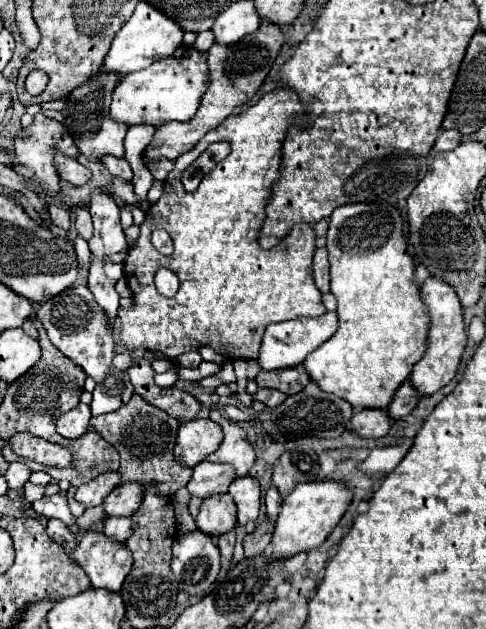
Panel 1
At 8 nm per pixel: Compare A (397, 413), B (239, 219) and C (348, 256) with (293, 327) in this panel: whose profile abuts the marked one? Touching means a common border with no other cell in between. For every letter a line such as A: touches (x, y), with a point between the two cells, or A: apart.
A: apart
B: touches (283, 321)
C: touches (327, 339)

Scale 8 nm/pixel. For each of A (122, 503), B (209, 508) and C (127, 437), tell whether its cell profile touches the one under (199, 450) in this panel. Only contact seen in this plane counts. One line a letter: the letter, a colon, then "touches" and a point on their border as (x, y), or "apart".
A: apart
B: apart
C: touches (173, 449)

